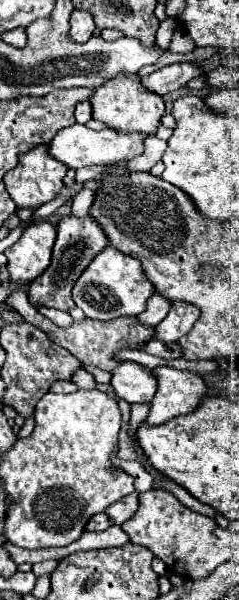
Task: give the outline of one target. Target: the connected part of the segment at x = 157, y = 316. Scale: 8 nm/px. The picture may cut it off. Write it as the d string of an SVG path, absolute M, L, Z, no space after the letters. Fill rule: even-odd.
M153 294L151 298L149 298L149 302L147 302L147 310L145 312L141 312L139 316L137 316L137 320L139 322L145 322L145 326L157 326L157 322L161 320L161 316L165 316L167 312L169 312L169 300L165 300L163 296L159 296L159 294Z

